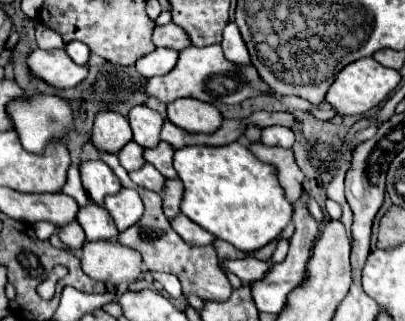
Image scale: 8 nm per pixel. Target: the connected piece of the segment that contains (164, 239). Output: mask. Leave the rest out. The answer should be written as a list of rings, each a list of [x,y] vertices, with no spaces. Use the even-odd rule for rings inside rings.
[[[100,152],[100,160],[106,162],[112,172],[118,176],[118,180],[122,182],[124,188],[134,188],[140,192],[140,198],[144,202],[144,214],[142,214],[142,220],[138,220],[134,226],[130,226],[128,230],[120,232],[118,234],[118,242],[128,246],[128,248],[134,248],[142,254],[142,260],[146,264],[148,270],[156,270],[156,272],[170,272],[174,276],[180,278],[182,282],[182,290],[184,290],[184,296],[188,294],[196,294],[200,296],[202,300],[214,300],[214,302],[224,302],[230,298],[232,294],[232,286],[226,278],[226,274],[222,272],[222,268],[218,266],[218,260],[216,260],[216,250],[214,246],[190,246],[186,244],[170,226],[168,218],[164,218],[164,212],[162,212],[162,198],[160,194],[152,192],[152,190],[146,190],[146,188],[138,188],[128,172],[120,166],[116,154],[108,154],[108,152]]]

